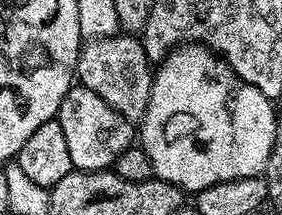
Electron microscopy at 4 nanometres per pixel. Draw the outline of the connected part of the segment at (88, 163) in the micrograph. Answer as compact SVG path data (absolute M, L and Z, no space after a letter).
M81 83L71 85L70 90L58 108L57 121L64 130L68 152L72 154L75 170L83 173L100 173L109 170L124 150L131 148L136 141L135 126L120 111L108 107L96 91L90 91Z

